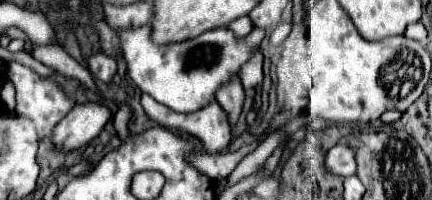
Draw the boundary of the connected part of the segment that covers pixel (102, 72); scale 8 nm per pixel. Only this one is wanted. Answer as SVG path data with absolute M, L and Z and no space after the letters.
M95 54L95 56L89 58L87 68L89 68L89 72L91 72L93 78L109 84L111 78L115 76L115 72L117 72L117 62L113 58L105 56L105 54Z

